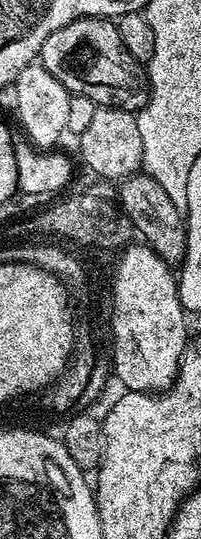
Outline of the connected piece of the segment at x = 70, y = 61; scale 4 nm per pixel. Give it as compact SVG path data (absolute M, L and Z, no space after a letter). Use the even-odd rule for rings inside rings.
M85 16L79 20L68 22L68 26L60 26L56 34L48 34L48 42L44 42L40 53L40 62L44 70L48 70L73 95L87 96L97 106L103 108L122 108L124 111L137 113L146 105L148 99L148 72L143 61L132 58L120 42L118 25L113 19L100 16Z

